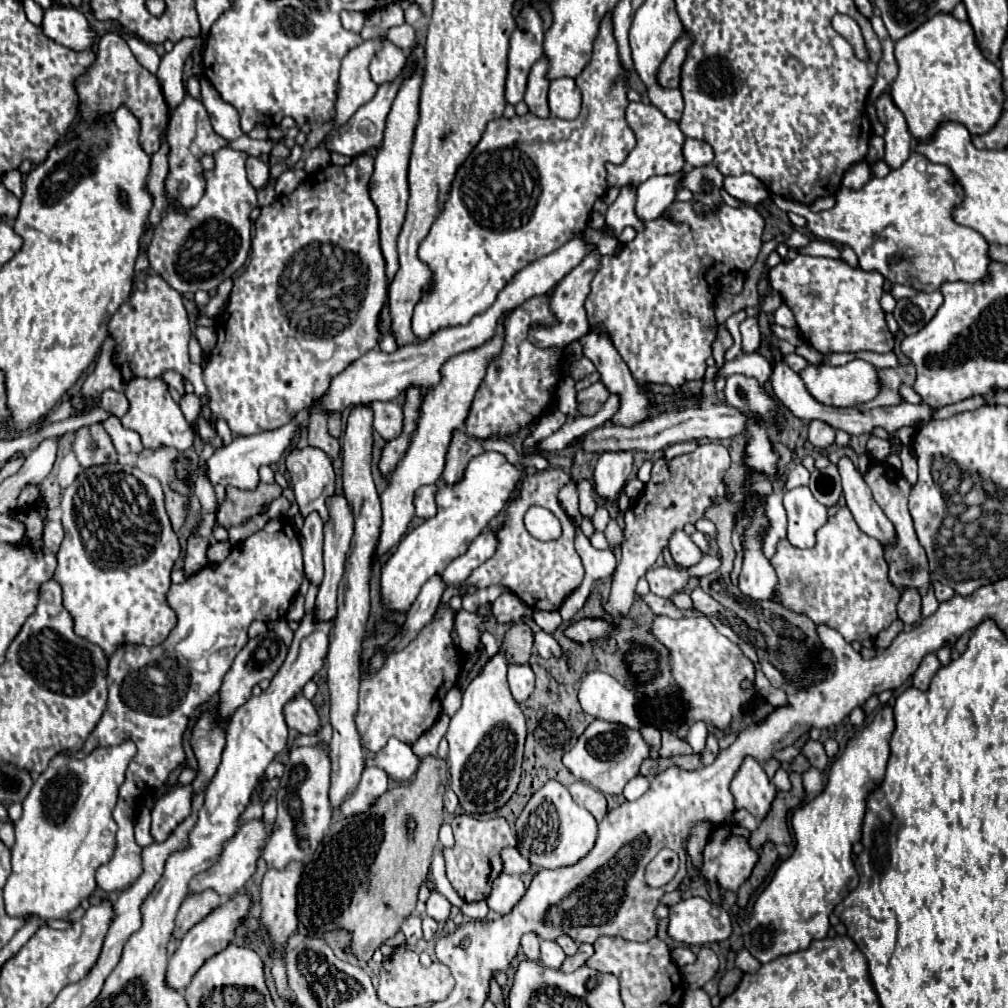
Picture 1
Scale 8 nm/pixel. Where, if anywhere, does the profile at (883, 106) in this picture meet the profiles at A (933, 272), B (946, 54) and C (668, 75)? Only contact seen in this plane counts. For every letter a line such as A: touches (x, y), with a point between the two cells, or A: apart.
A: touches (904, 161)
B: touches (903, 116)
C: apart

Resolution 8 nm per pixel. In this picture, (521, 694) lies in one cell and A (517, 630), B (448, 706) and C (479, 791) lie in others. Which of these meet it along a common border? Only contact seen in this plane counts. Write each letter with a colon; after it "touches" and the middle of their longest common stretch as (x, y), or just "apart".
A: touches (519, 664)
B: apart
C: touches (509, 687)

